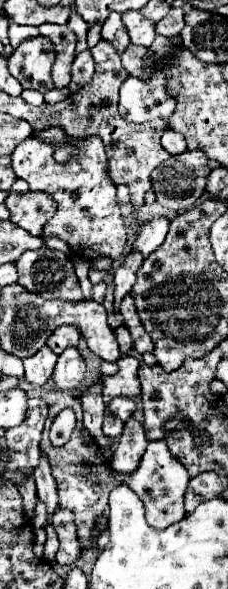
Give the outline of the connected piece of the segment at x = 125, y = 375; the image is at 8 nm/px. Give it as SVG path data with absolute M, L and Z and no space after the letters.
M123 355L119 361L119 371L115 375L97 375L94 383L101 385L101 395L105 405L116 396L126 396L129 398L141 395L141 385L137 377L137 365L139 361L131 355Z

